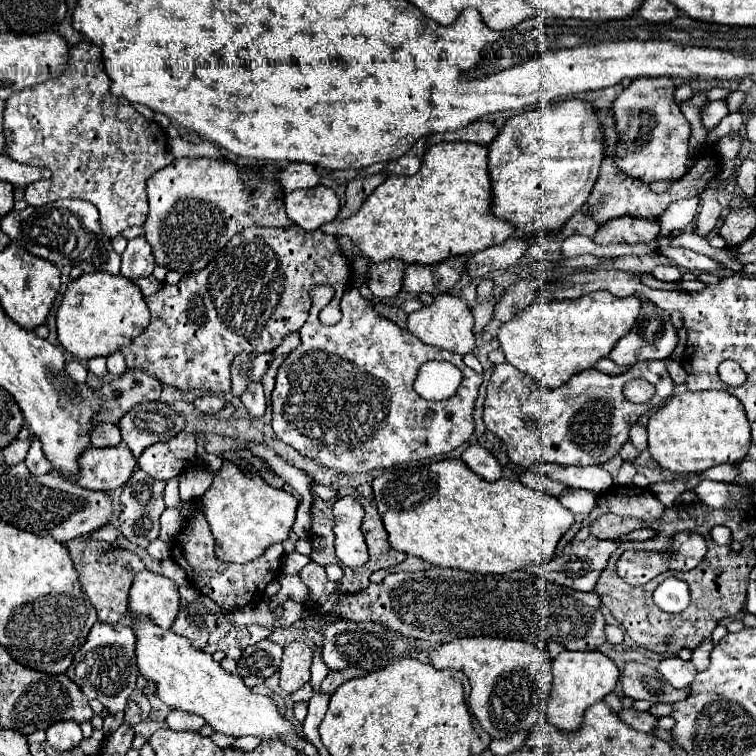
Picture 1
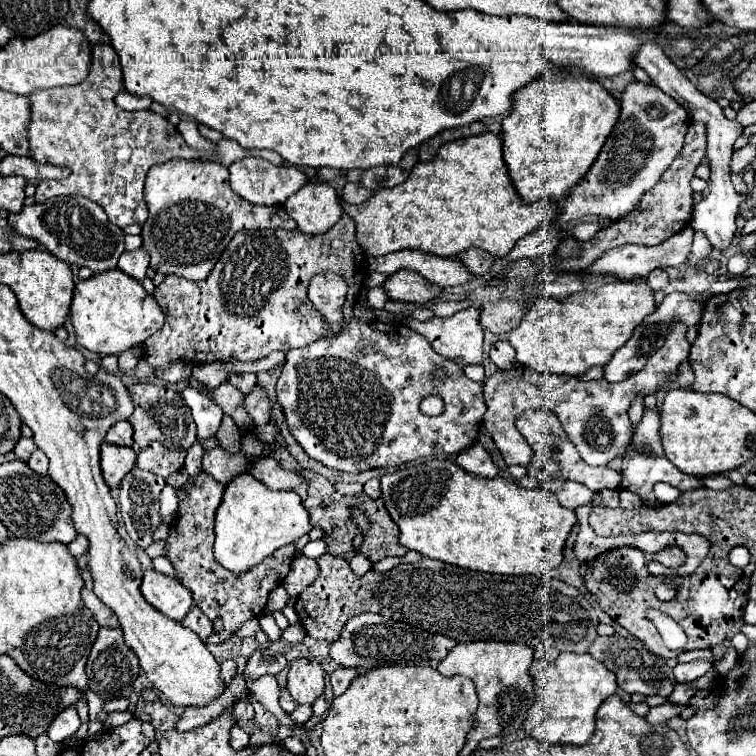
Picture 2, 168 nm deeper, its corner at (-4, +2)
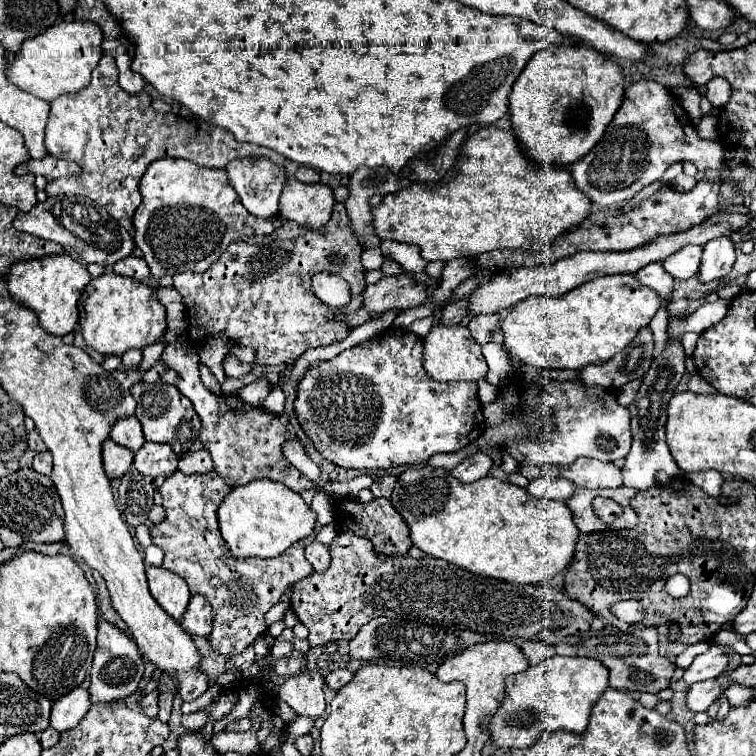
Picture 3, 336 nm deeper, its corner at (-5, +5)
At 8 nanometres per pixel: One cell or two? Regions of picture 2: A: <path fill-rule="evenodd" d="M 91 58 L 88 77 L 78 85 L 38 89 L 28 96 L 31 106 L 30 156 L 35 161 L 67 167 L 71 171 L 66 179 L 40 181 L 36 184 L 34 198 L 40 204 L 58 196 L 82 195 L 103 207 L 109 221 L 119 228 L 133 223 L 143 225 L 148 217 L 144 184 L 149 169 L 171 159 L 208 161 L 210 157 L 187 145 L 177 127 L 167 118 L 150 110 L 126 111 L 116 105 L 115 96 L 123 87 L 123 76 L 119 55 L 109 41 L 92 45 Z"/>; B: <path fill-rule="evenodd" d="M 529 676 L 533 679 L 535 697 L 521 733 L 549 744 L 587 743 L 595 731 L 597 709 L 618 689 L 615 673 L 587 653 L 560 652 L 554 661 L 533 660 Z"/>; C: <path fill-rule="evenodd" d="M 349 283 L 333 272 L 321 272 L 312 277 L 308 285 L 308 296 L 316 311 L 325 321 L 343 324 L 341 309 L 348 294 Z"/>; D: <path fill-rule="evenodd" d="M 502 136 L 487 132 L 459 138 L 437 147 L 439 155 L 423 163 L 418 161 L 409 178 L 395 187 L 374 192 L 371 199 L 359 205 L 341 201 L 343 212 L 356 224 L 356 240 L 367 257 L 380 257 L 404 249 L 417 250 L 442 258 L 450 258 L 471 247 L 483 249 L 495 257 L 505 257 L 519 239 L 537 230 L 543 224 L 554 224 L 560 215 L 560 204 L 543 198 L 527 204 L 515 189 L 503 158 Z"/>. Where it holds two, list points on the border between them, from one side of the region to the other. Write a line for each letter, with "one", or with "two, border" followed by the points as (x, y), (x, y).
A: one
B: one
C: one
D: one

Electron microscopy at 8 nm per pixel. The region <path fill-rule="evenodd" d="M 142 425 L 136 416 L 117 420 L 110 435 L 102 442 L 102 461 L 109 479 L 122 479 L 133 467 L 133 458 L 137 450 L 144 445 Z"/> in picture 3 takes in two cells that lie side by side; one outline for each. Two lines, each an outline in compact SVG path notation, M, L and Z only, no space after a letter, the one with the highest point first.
M133 415L117 420L116 424L112 427L109 438L116 442L116 444L125 446L135 453L145 442L142 425L138 418Z
M109 437L102 442L102 461L105 474L109 479L122 479L128 469L133 467L134 456L135 452L116 444Z

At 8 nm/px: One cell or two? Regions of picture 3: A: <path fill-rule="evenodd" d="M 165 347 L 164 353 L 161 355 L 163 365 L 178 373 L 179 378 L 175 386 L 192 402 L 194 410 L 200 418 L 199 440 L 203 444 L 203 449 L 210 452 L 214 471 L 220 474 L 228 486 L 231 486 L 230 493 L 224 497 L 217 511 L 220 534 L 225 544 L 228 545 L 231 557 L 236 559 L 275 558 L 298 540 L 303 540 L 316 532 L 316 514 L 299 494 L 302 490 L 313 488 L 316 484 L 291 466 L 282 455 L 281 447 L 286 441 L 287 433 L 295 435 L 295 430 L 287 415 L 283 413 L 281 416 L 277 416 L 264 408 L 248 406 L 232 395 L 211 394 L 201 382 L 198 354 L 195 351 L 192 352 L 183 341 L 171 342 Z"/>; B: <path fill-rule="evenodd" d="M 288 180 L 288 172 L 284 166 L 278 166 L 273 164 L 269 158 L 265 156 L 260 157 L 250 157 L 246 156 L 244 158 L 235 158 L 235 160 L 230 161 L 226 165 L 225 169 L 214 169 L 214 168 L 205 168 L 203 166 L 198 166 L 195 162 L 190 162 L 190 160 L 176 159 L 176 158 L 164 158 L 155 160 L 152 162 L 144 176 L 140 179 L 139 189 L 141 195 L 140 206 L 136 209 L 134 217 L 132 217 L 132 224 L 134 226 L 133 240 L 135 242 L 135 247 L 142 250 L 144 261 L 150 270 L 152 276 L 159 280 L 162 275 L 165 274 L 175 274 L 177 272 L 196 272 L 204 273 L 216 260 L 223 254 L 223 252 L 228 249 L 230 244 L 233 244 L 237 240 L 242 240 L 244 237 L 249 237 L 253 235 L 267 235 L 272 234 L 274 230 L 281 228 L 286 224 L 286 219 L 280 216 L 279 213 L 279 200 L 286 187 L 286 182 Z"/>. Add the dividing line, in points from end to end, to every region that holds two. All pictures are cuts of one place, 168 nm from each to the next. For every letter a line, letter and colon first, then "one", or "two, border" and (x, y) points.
A: two, border (231, 487), (244, 485), (254, 479), (266, 478), (279, 481), (298, 493)
B: two, border (225, 169), (229, 185), (253, 215), (270, 217), (278, 213)

